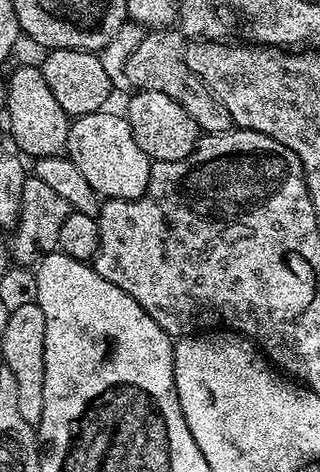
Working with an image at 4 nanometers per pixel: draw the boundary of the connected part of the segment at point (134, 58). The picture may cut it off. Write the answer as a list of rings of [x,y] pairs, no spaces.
[[[172,26],[145,31],[137,48],[130,54],[125,64],[128,83],[133,89],[142,92],[158,90],[158,94],[166,94],[169,98],[174,98],[174,102],[178,102],[178,106],[182,106],[182,110],[186,110],[186,114],[194,118],[201,133],[227,132],[233,127],[230,114],[217,102],[209,88],[196,77],[194,70],[186,66],[185,43],[184,33]]]

